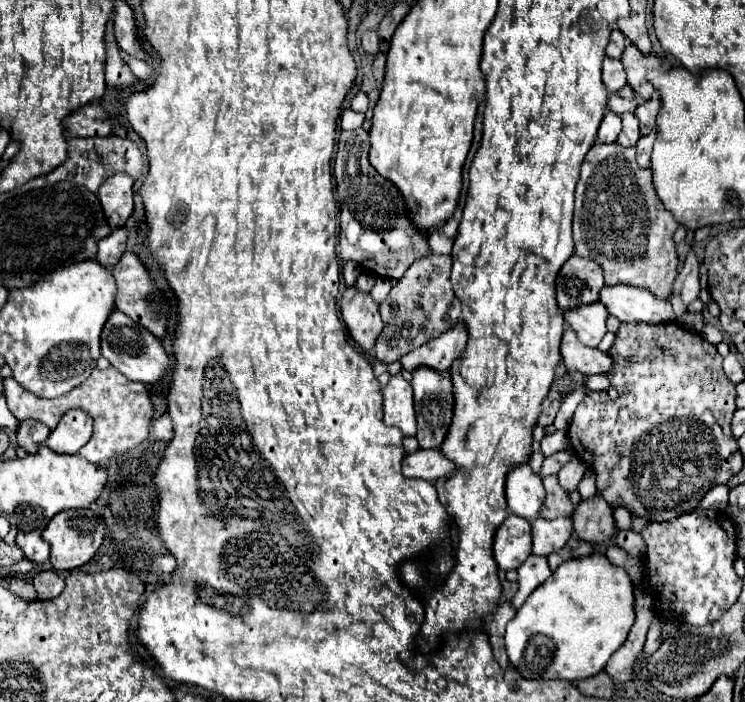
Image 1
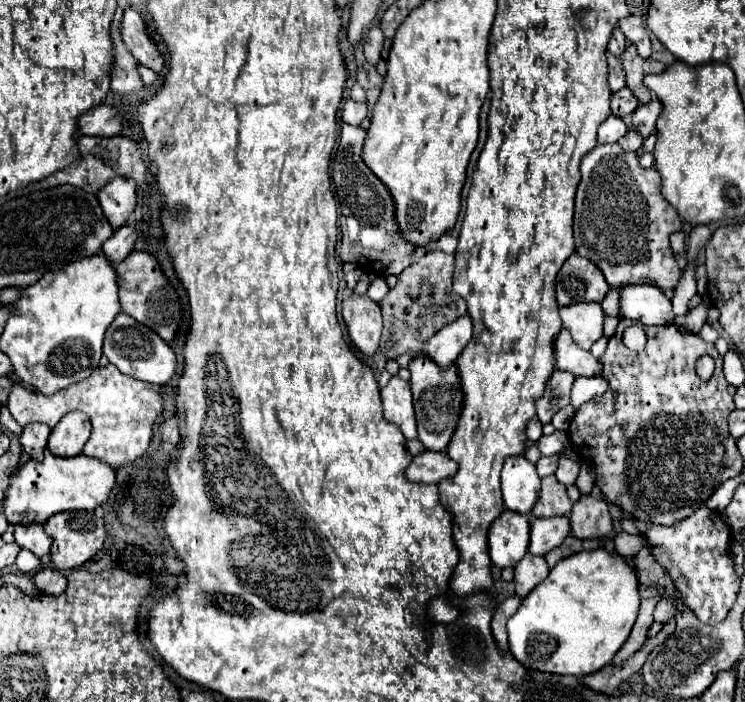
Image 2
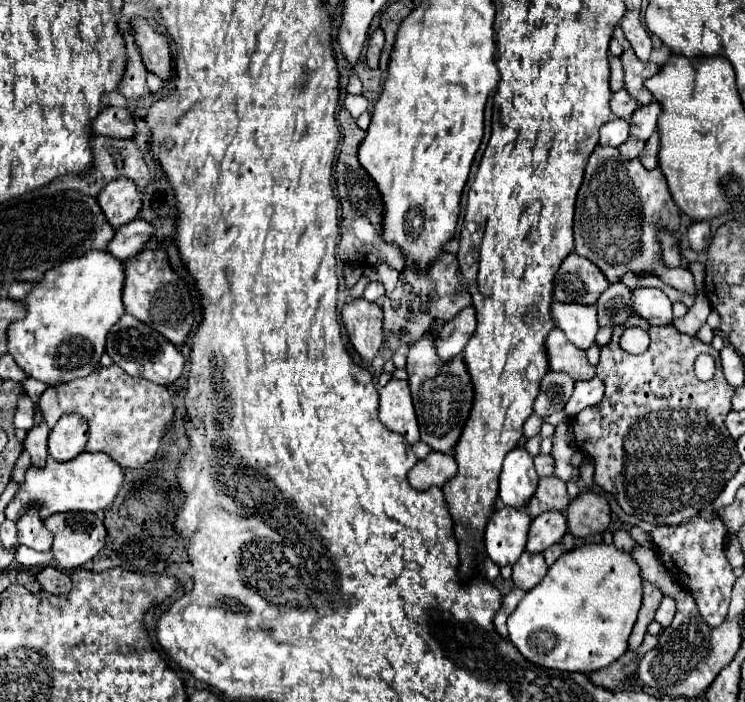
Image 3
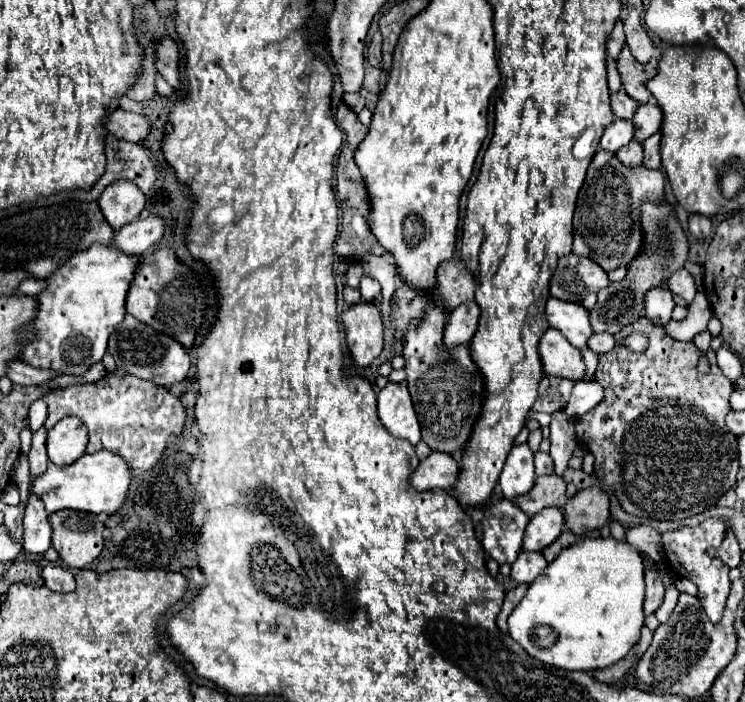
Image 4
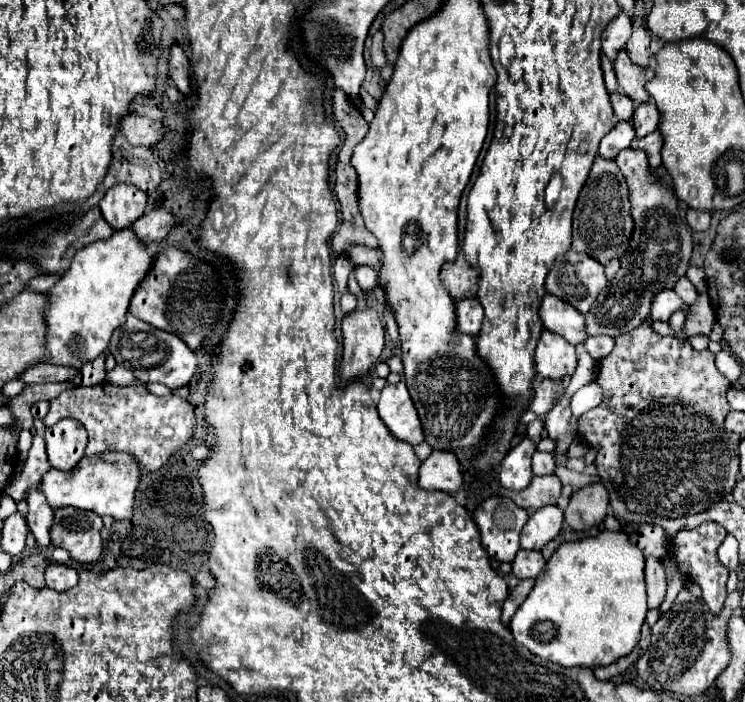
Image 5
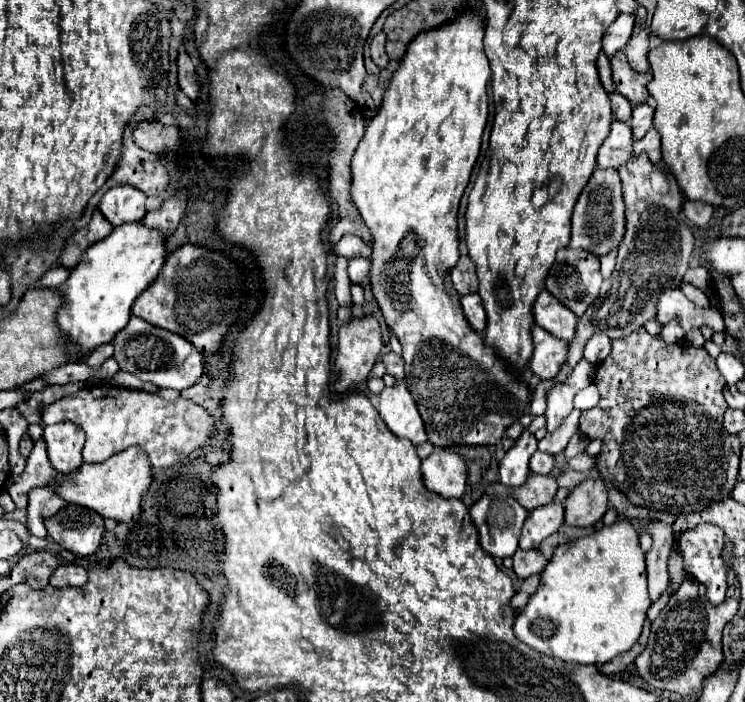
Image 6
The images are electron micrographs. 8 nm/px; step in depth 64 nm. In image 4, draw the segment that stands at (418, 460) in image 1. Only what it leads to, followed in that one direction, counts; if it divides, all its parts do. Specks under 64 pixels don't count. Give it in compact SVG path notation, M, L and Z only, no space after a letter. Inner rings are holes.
M430 452L426 460L420 462L420 466L414 470L410 482L416 490L452 490L454 482L458 478L458 462L446 454L446 452Z

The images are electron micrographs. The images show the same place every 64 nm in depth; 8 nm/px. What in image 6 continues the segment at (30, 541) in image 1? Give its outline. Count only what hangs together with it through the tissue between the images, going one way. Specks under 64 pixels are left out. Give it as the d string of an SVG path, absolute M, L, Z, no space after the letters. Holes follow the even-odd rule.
M34 488L30 492L30 502L28 502L28 532L38 536L38 538L46 538L46 526L44 526L44 518L54 516L60 508L64 508L68 502L58 496L56 488Z

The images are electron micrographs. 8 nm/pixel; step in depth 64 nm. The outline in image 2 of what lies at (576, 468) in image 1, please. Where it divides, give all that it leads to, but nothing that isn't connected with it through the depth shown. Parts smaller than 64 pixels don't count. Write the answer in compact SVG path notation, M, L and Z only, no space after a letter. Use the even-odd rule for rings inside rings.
M562 450L560 454L560 462L558 462L558 470L556 470L556 478L560 484L564 486L570 486L576 482L578 478L578 472L580 472L580 464L578 462L572 462L568 456L566 456L566 450Z

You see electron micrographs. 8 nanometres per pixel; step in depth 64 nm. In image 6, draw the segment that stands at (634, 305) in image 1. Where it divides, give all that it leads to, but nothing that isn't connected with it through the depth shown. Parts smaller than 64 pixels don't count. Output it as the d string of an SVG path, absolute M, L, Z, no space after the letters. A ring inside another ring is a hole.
M678 288L664 292L664 296L660 296L660 304L658 304L658 322L666 324L670 320L676 320L684 332L690 332L694 328L702 328L708 326L714 332L726 332L724 320L720 316L720 312L716 308L698 308L696 304L692 304Z

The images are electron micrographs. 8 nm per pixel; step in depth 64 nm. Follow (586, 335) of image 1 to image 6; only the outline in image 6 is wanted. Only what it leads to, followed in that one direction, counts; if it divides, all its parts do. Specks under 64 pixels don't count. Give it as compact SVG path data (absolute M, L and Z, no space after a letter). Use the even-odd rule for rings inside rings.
M542 290L538 294L538 298L532 306L532 316L534 316L534 322L538 326L542 326L552 336L562 338L566 342L572 338L572 332L576 332L578 318L572 316L572 312L568 312L568 308L564 308L564 304L560 304L546 290Z

